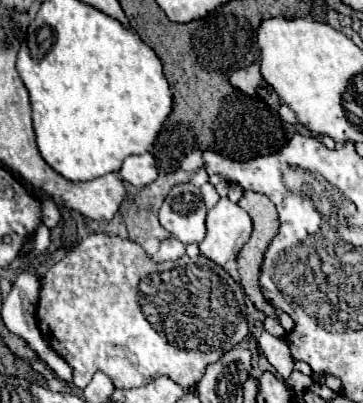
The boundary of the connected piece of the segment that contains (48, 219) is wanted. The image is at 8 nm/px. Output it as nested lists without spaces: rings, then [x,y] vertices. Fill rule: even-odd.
[[[42,201],[42,221],[44,221],[44,225],[48,227],[48,229],[54,229],[58,223],[60,223],[60,211],[58,211],[58,207],[54,205],[54,201]]]

